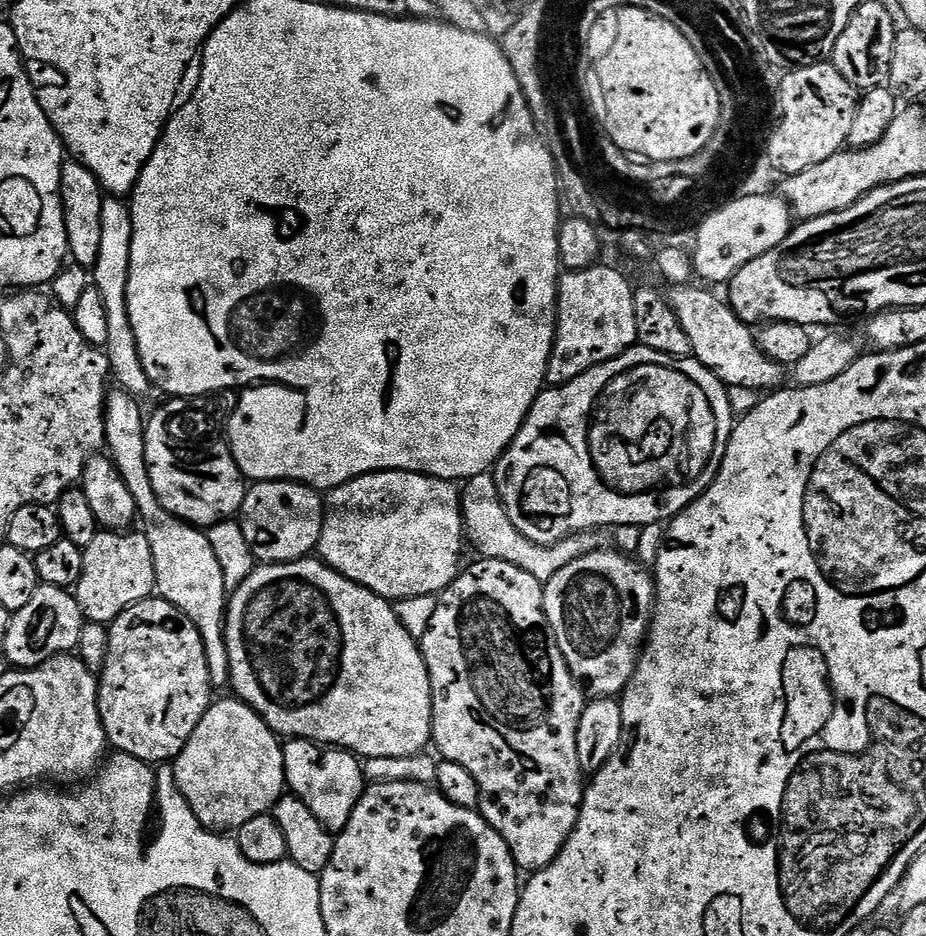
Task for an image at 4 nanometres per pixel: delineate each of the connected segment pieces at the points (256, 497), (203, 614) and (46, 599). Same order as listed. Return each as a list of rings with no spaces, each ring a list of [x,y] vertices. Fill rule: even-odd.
[[[261,480],[245,491],[238,522],[257,561],[265,564],[285,564],[291,560],[303,560],[309,554],[315,553],[320,543],[324,525],[324,500],[317,489],[306,484],[295,484],[292,480]]]
[[[123,390],[109,391],[108,401],[104,404],[104,436],[107,455],[120,471],[122,482],[134,494],[134,502],[139,519],[144,520],[142,531],[148,537],[150,550],[154,554],[154,574],[156,592],[159,599],[170,602],[202,634],[206,650],[206,660],[210,666],[210,682],[213,693],[220,694],[229,687],[232,679],[228,647],[224,641],[224,622],[230,586],[222,578],[222,566],[214,546],[210,546],[207,531],[195,524],[187,524],[170,514],[162,506],[158,494],[154,494],[154,482],[150,482],[150,470],[146,466],[146,412],[140,409],[141,401],[132,393]]]
[[[41,584],[34,598],[30,598],[22,610],[11,613],[3,655],[12,663],[9,665],[17,669],[37,668],[55,656],[75,653],[79,649],[85,623],[84,612],[69,589]]]

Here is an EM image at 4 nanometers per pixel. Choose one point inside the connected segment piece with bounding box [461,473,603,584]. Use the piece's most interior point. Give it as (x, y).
(487, 526)

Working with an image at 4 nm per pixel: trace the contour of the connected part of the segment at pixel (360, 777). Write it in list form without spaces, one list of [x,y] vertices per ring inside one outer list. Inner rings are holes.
[[[289,739],[283,750],[284,778],[291,795],[306,802],[310,814],[314,814],[328,832],[340,833],[346,822],[350,822],[350,814],[354,814],[354,806],[358,806],[366,787],[361,757],[342,748],[315,744],[313,740]]]

